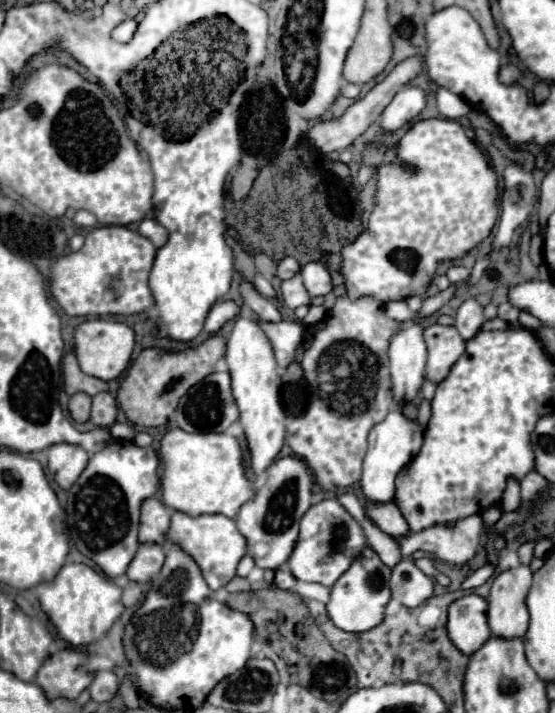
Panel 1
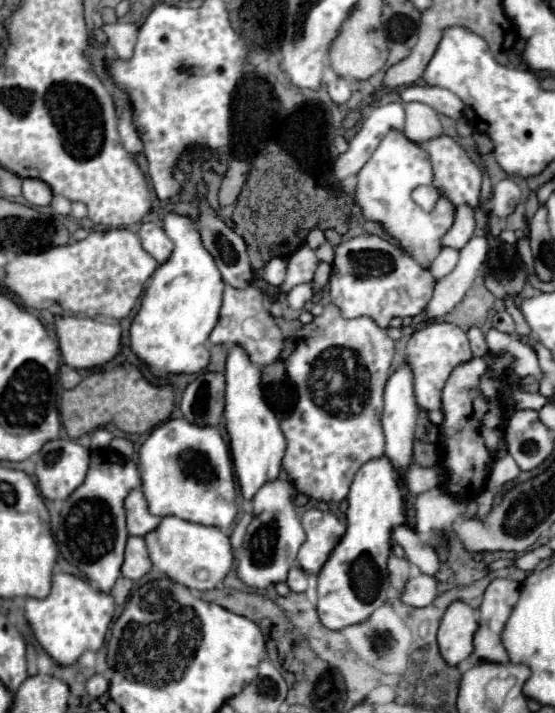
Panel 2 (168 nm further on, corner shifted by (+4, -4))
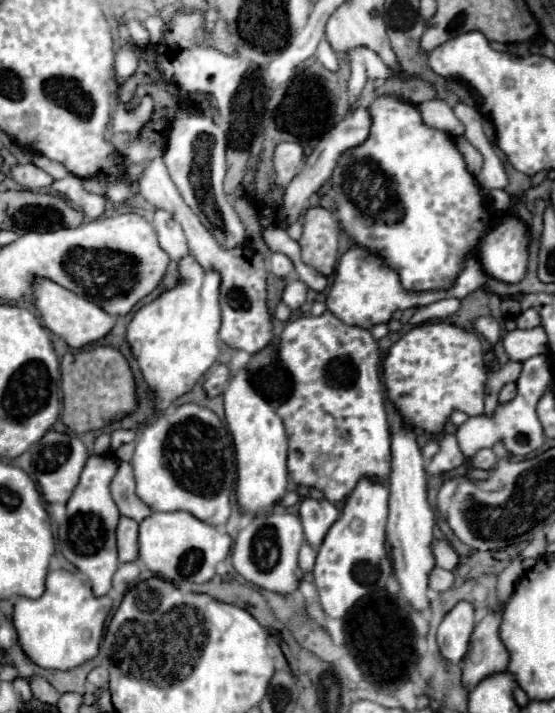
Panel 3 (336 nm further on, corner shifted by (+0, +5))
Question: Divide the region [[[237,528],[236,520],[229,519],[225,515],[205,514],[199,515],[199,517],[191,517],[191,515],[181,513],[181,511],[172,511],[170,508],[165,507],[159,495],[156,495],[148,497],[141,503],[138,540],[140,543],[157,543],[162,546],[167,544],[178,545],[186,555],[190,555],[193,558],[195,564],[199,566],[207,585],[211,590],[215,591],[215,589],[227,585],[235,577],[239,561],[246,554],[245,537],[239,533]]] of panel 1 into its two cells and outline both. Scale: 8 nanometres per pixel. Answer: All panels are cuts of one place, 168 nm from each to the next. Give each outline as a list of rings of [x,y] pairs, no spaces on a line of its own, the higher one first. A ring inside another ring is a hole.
[[[159,495],[148,497],[141,503],[138,540],[140,543],[167,545],[165,534],[170,526],[172,514],[170,508],[163,505]]]
[[[173,511],[165,538],[167,544],[178,545],[186,555],[193,558],[207,585],[215,591],[235,577],[239,561],[246,554],[245,537],[237,528],[236,520],[225,515],[205,514],[191,517],[181,511]]]

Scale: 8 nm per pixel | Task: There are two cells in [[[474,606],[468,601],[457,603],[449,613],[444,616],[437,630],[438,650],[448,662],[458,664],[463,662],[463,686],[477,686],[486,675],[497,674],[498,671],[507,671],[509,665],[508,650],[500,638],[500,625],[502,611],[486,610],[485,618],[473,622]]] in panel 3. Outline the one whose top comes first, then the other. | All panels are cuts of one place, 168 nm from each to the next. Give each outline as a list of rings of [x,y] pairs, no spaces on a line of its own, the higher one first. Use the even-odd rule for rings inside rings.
[[[468,601],[457,603],[449,613],[444,616],[437,630],[438,650],[448,662],[458,664],[466,657],[470,636],[473,633],[476,618],[473,622],[474,606]]]
[[[486,610],[485,618],[477,620],[470,636],[466,657],[462,658],[463,686],[477,686],[486,675],[507,671],[508,650],[500,638],[502,611]]]

